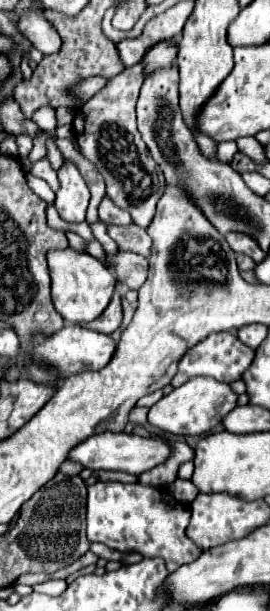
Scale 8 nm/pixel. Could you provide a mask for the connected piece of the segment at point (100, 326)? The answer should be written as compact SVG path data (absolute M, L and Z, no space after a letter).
M116 291L110 305L106 307L106 311L98 319L94 319L90 323L82 323L82 327L88 327L92 331L110 335L112 331L116 331L120 327L120 323L122 323L122 305L120 305L120 293Z

